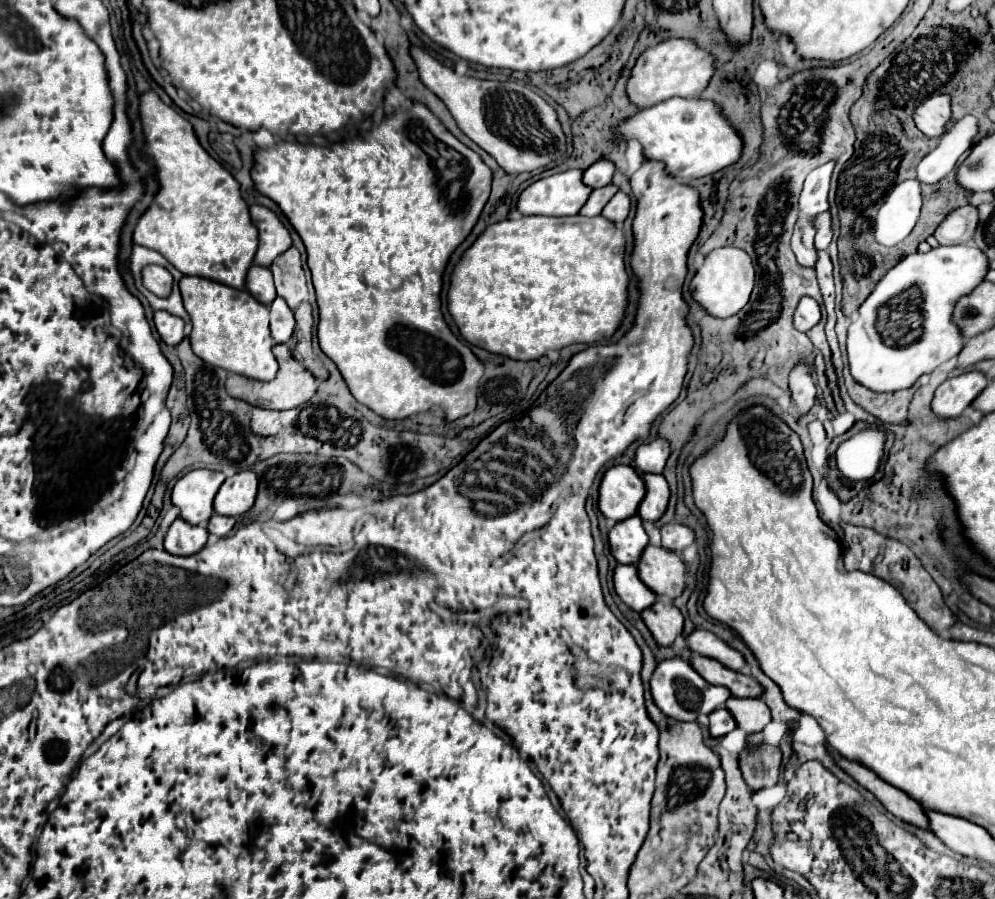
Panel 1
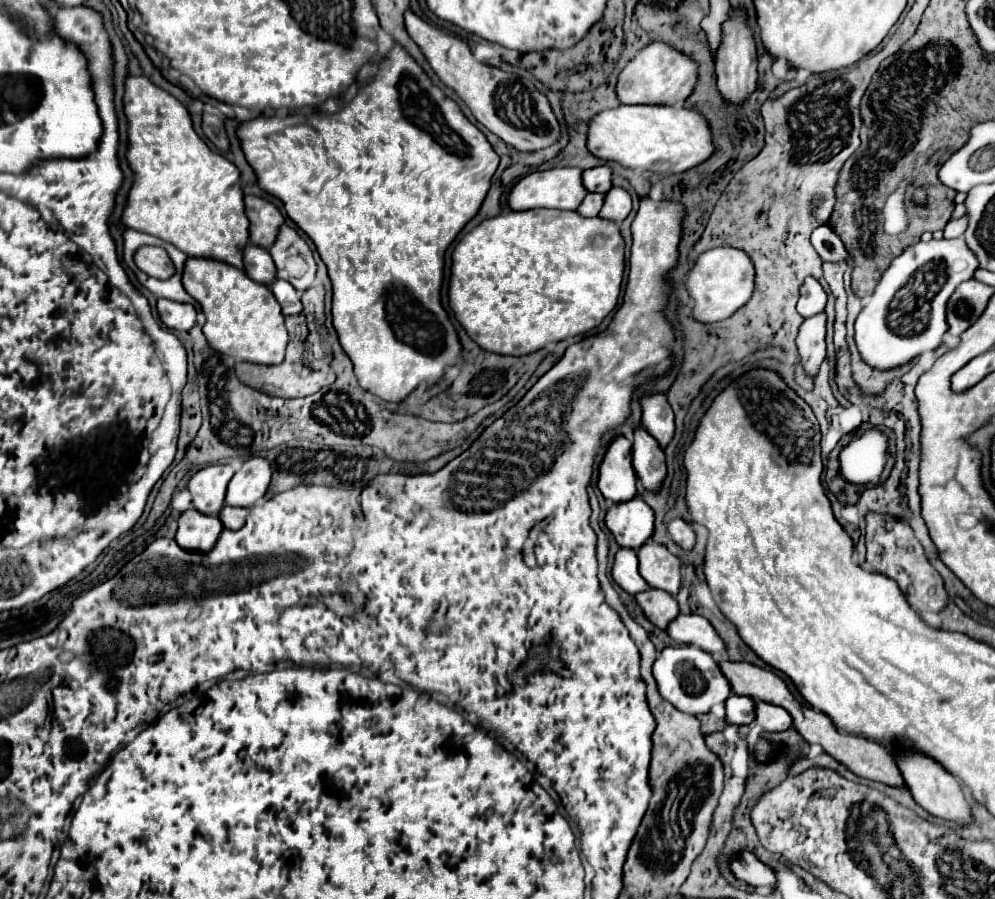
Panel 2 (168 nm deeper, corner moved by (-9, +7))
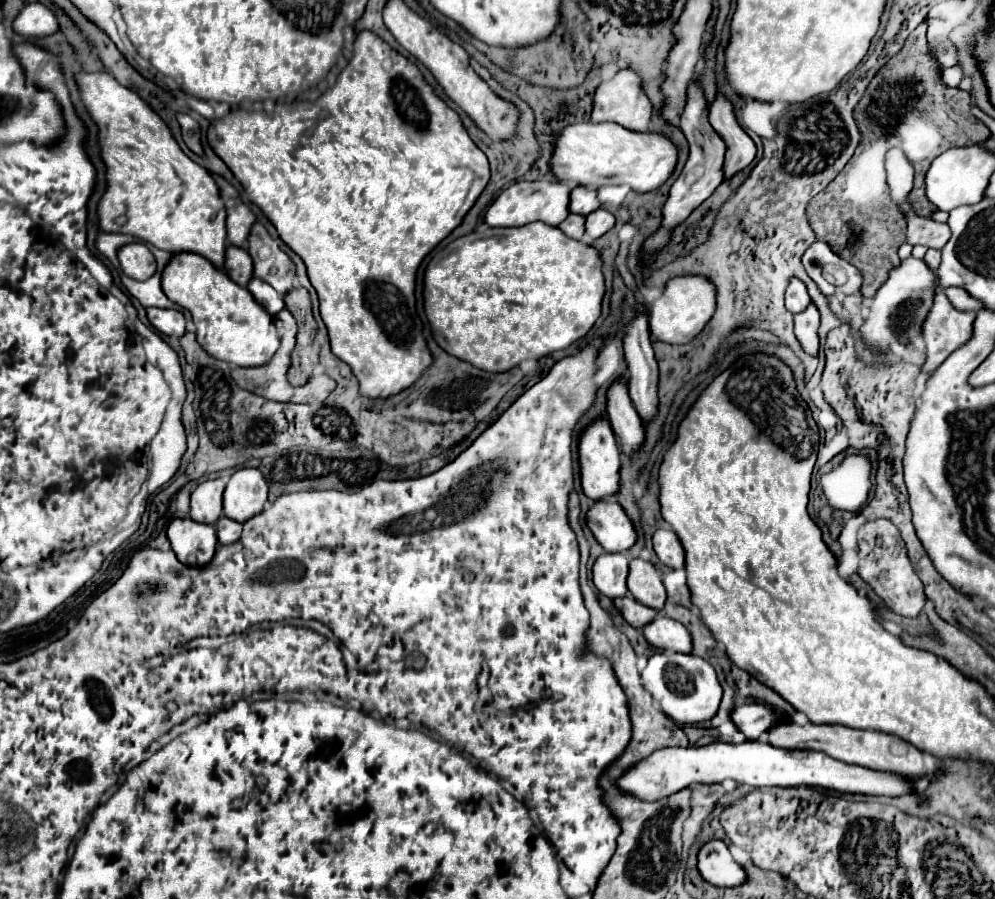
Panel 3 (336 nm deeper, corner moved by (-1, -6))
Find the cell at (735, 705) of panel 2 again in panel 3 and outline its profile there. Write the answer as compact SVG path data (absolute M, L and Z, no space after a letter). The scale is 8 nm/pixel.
M748 702L744 706L738 706L730 714L734 726L748 738L756 740L760 734L764 734L776 720L782 718L782 712L772 704L760 704L760 702Z

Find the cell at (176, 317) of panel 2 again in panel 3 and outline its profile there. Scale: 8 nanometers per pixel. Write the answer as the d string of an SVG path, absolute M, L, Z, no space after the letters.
M148 308L148 320L150 324L166 334L166 336L182 336L186 332L186 320L184 314L178 310L164 310L164 308Z

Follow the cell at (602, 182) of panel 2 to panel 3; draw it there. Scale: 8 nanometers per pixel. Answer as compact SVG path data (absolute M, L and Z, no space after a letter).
M576 186L570 194L570 212L576 214L590 214L594 210L600 208L598 202L598 192L596 188L588 188L588 186Z

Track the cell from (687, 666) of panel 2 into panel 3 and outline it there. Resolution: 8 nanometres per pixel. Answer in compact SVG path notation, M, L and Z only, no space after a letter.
M662 652L650 656L646 668L642 670L642 684L660 704L664 714L678 724L696 724L714 718L722 698L722 688L718 684L714 668L694 654Z

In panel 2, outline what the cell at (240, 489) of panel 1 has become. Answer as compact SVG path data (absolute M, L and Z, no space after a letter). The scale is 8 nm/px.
M252 457L244 461L228 485L226 505L252 507L258 499L264 497L270 485L270 477L272 469L264 457Z

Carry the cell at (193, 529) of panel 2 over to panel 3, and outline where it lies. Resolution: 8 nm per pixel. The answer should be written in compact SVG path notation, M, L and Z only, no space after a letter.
M176 518L168 526L168 540L176 558L186 566L204 566L218 546L216 530L190 518Z

